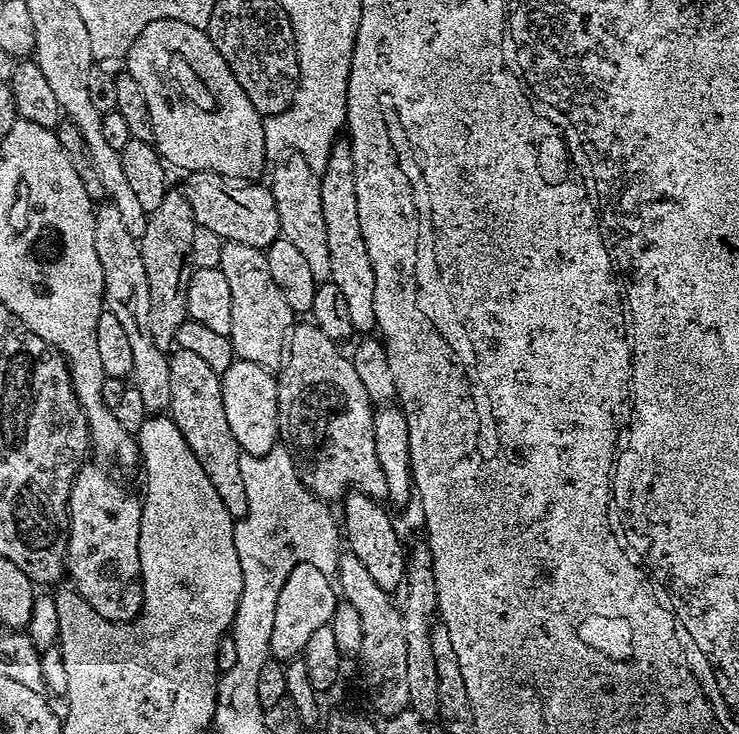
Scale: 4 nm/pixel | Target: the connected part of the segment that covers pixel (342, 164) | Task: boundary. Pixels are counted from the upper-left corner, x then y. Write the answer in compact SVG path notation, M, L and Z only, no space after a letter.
M337 138L332 144L330 158L326 160L326 170L319 176L322 190L322 218L326 218L326 243L330 249L330 283L342 290L346 307L350 313L353 333L368 334L376 328L374 314L374 266L370 266L370 254L366 251L366 238L362 238L362 226L358 226L358 190L354 190L354 154L352 141Z

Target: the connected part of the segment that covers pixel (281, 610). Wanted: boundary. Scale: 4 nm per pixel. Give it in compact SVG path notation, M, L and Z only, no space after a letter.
M299 564L290 570L290 578L282 586L282 594L278 594L278 602L274 606L274 630L270 630L268 651L281 662L295 660L301 655L314 635L318 626L332 623L332 615L338 603L338 592L328 581L329 577L318 566Z

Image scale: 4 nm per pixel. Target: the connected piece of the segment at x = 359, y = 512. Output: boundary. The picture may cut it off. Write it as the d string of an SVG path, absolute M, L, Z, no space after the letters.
M351 491L342 501L344 507L344 520L342 516L342 536L346 541L347 551L354 554L354 558L358 558L358 562L362 562L362 566L366 566L367 572L370 573L370 578L374 578L374 582L378 582L378 586L389 594L395 593L404 582L404 568L406 559L406 544L405 541L398 538L398 534L392 525L393 517L387 516L383 508L378 505L373 497L365 496L362 492Z

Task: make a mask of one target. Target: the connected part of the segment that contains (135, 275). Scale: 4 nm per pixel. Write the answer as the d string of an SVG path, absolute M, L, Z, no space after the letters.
M101 203L95 209L95 214L94 250L98 254L98 262L102 262L104 308L114 314L114 318L118 318L130 342L130 351L134 354L131 387L138 390L148 413L167 413L170 402L170 366L165 351L154 346L154 338L150 335L150 286L146 286L146 266L142 266L140 245L126 230L118 210L112 204Z

